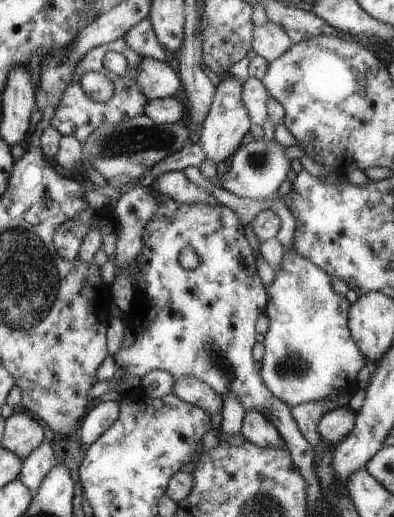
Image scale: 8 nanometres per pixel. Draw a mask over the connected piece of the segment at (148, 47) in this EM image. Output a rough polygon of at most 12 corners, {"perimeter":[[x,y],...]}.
{"perimeter":[[147,17],[126,33],[128,46],[159,62],[175,62]]}

